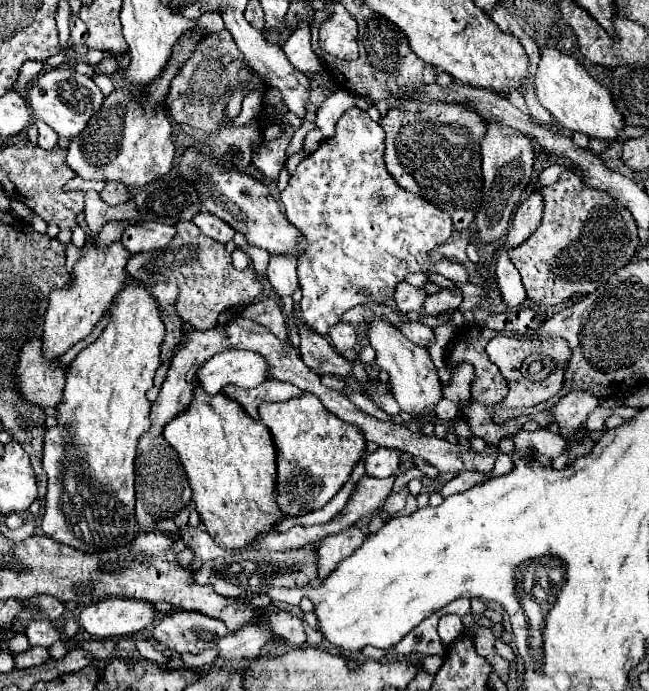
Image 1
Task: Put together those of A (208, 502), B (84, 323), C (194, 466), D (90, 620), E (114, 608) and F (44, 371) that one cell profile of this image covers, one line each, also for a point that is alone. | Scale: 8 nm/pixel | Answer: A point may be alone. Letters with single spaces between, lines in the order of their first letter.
A C
B
D E
F

